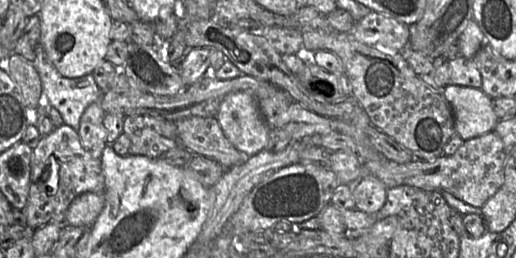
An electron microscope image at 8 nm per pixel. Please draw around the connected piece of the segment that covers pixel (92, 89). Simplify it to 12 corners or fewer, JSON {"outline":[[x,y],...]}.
{"outline":[[41,44],[33,66],[43,103],[77,131],[103,92],[91,74],[62,76]]}

